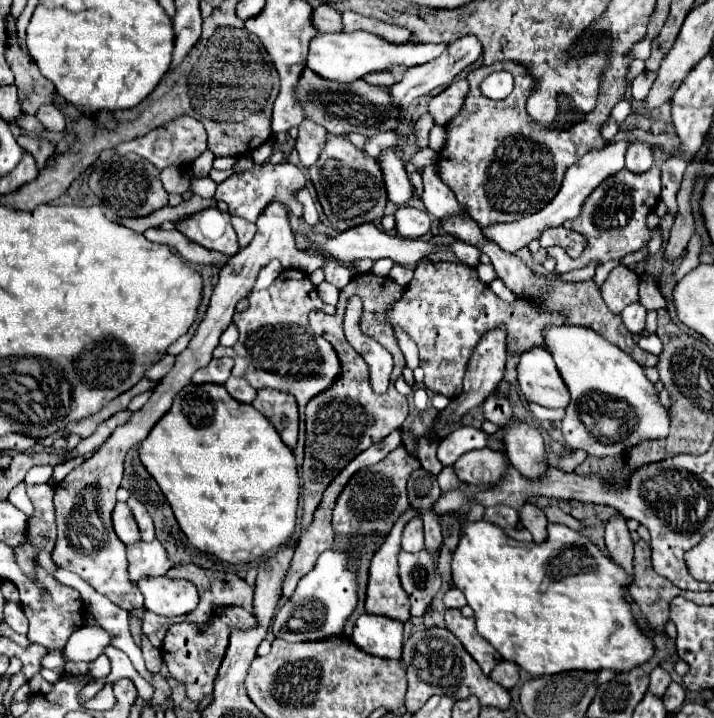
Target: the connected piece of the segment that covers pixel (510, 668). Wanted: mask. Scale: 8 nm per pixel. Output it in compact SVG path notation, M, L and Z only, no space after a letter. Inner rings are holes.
M502 660L494 670L492 670L492 680L496 680L504 688L512 688L518 682L518 666L514 662Z

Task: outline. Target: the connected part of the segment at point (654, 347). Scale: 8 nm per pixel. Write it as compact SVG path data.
M649 334L648 337L646 337L646 339L647 341L645 340L645 342L639 341L639 347L649 353L659 356L662 351L662 342L660 338L657 336L657 334Z

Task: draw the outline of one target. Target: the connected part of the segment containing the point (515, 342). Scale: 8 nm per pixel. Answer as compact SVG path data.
M428 262L418 264L412 282L404 296L386 312L392 326L400 326L420 350L420 366L424 368L424 386L436 394L456 398L462 392L462 378L466 372L472 348L484 332L506 324L508 352L524 352L532 346L544 346L542 314L546 324L564 324L566 316L560 312L540 310L534 300L516 298L512 304L500 300L480 278L474 266L460 262Z

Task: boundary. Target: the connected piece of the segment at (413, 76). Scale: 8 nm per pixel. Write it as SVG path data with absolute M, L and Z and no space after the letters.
M472 34L462 36L460 40L452 42L452 44L444 50L444 54L440 54L436 60L430 60L428 64L422 64L422 66L416 66L416 68L408 68L404 80L400 80L400 82L396 82L396 84L392 84L392 86L388 88L388 92L390 92L390 96L392 96L392 102L396 104L396 108L400 108L400 112L406 112L406 108L410 106L410 102L412 102L414 98L418 98L418 96L422 96L422 94L428 94L428 92L434 90L436 86L444 86L444 88L446 88L464 68L468 68L470 64L474 64L480 54L482 54L482 44L480 44Z

